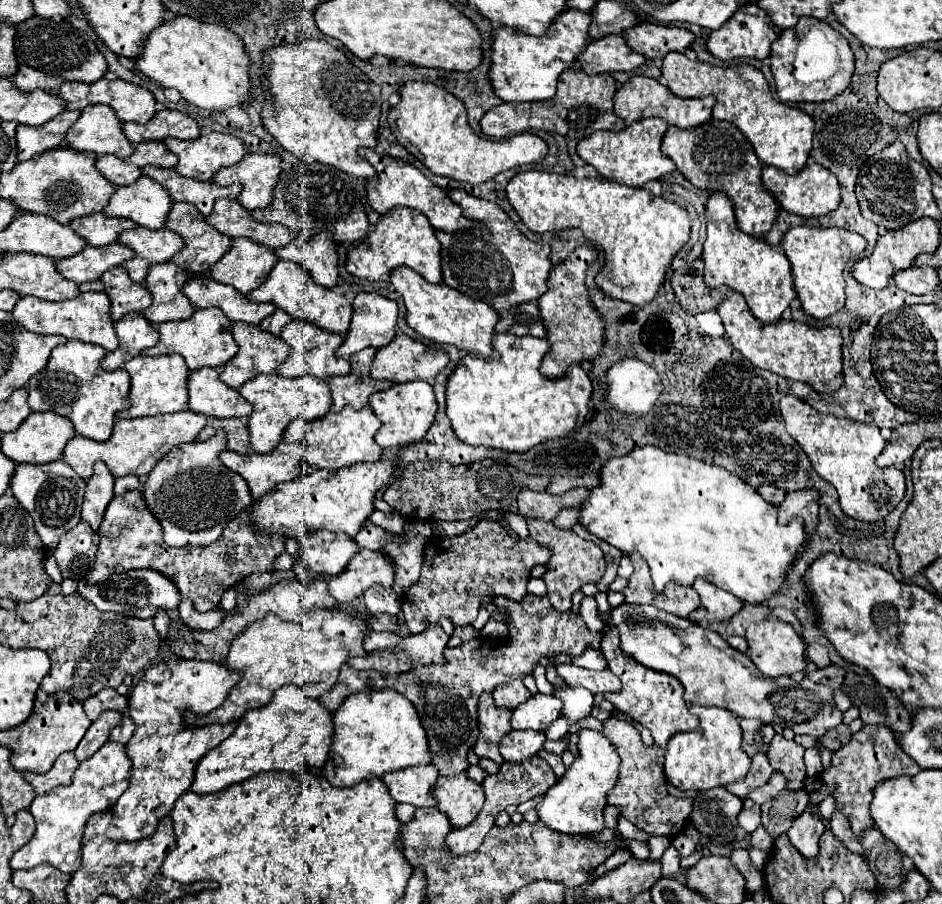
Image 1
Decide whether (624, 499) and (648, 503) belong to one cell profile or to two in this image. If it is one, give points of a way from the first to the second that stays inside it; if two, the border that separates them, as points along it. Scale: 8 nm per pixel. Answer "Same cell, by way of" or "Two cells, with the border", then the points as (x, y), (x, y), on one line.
Same cell, by way of (636, 498)

